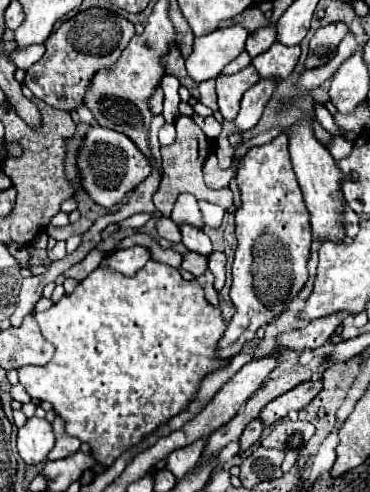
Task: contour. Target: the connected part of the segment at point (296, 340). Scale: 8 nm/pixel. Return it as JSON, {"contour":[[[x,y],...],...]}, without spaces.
{"contour":[[[340,310],[340,314],[330,314],[328,318],[312,320],[304,330],[284,332],[278,336],[278,344],[286,348],[320,348],[338,328],[338,324],[348,316],[346,310]]]}

